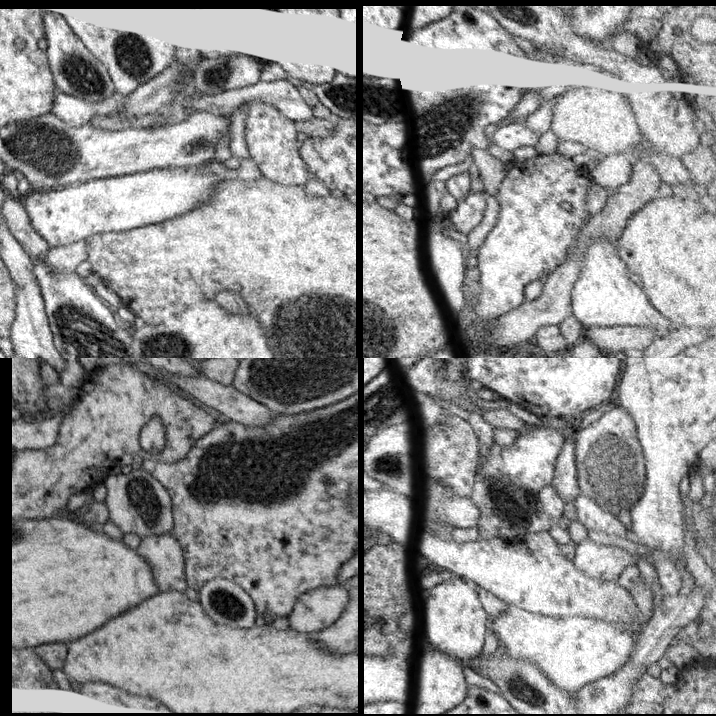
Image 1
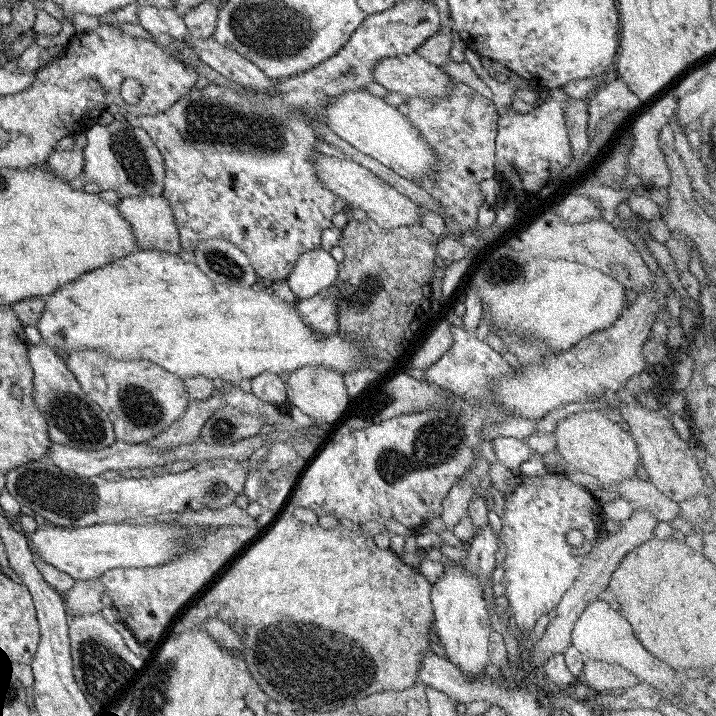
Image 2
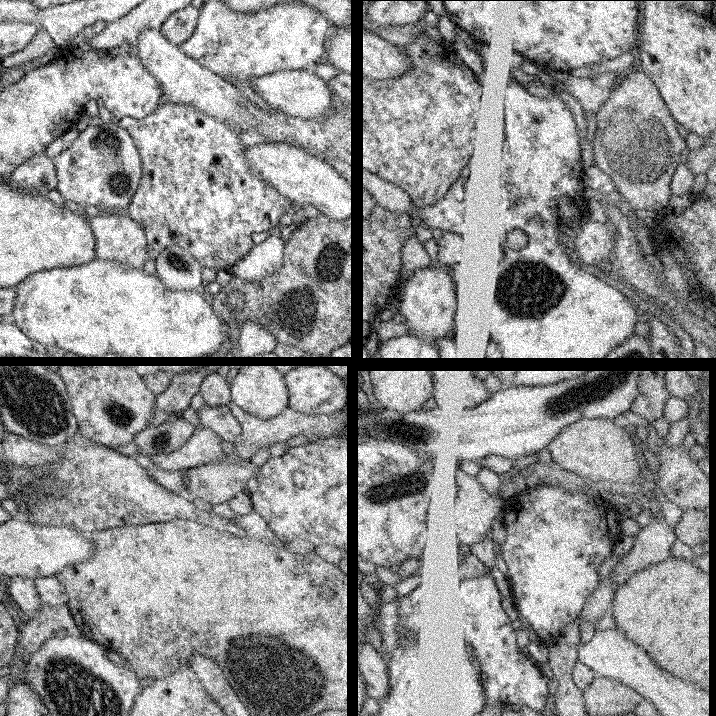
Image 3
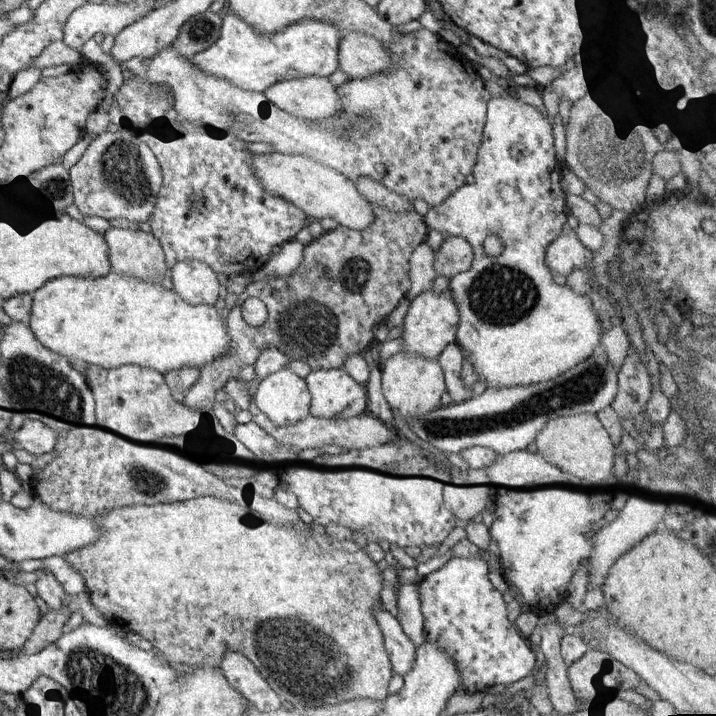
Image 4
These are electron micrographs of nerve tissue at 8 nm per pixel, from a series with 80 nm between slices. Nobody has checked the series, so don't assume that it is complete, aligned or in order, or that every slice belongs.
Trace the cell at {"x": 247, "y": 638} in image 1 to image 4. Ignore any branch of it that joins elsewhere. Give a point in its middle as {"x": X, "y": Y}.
{"x": 116, "y": 320}

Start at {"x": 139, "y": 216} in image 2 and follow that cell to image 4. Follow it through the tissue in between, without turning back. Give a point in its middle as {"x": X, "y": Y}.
{"x": 132, "y": 252}

